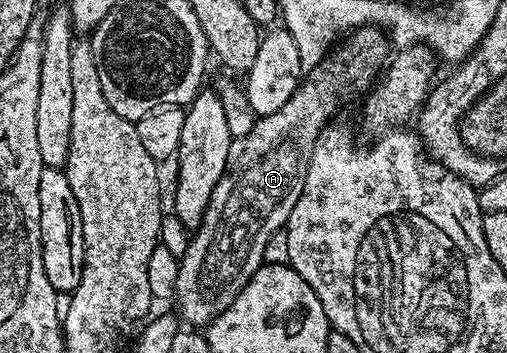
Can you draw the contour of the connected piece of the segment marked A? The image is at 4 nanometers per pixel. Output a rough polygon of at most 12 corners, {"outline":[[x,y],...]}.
{"outline":[[360,25],[232,140],[175,273],[210,325],[264,264],[313,147],[389,38]]}

